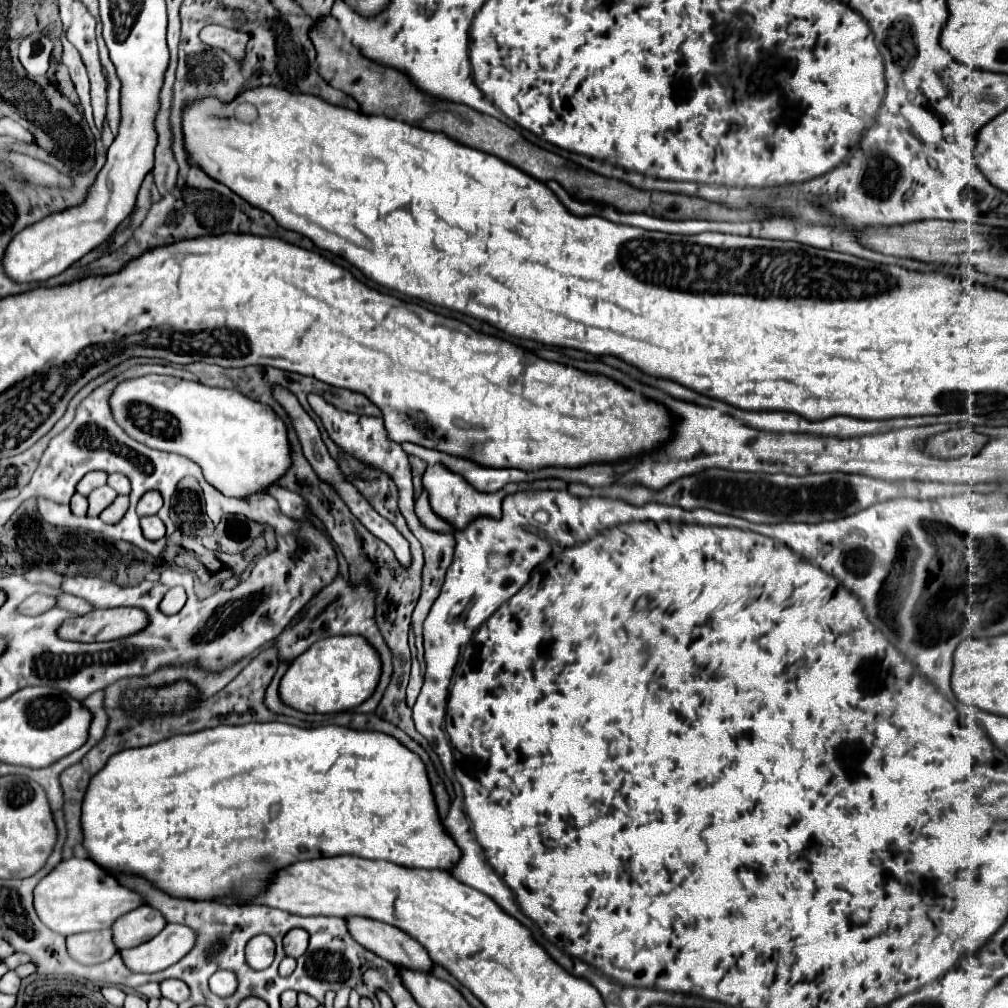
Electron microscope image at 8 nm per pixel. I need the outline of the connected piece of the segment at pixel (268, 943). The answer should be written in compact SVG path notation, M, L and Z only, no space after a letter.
M257 935L247 943L247 961L253 969L265 969L273 963L275 943L269 935Z

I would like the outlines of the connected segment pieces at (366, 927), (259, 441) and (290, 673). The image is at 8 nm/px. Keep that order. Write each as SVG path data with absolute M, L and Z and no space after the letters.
M347 917L347 929L357 943L365 949L385 957L393 965L403 965L409 969L431 971L431 957L421 947L419 941L409 937L405 931L395 929L393 925L367 919L367 917Z
M145 375L117 385L109 403L115 421L121 425L121 429L125 429L125 433L147 447L179 453L195 461L209 485L213 485L225 497L245 499L251 495L267 493L267 489L287 473L285 469L291 467L291 447L283 419L269 405L253 401L235 389L217 389L197 381L165 375Z
M327 637L301 653L287 669L279 685L279 699L303 713L339 713L361 705L379 683L377 653L361 637Z

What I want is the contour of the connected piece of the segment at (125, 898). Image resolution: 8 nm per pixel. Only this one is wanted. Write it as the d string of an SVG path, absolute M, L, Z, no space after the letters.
M65 859L35 887L35 909L49 929L61 935L109 929L123 913L145 905L145 899L123 887L113 875L91 859Z

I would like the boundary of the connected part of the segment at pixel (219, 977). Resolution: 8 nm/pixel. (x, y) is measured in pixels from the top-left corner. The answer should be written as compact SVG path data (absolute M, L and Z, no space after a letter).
M217 971L209 979L209 987L219 997L229 997L235 993L235 973L231 971Z

